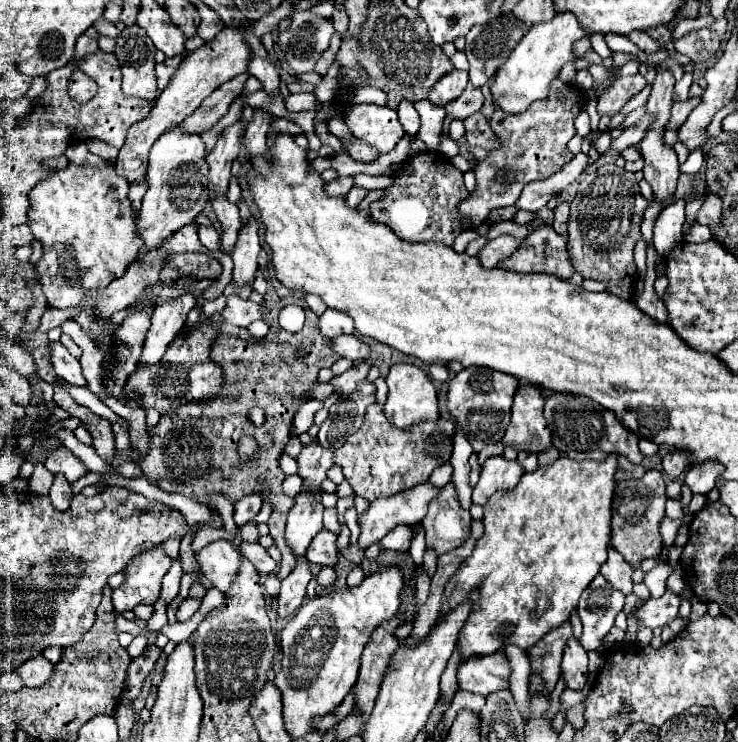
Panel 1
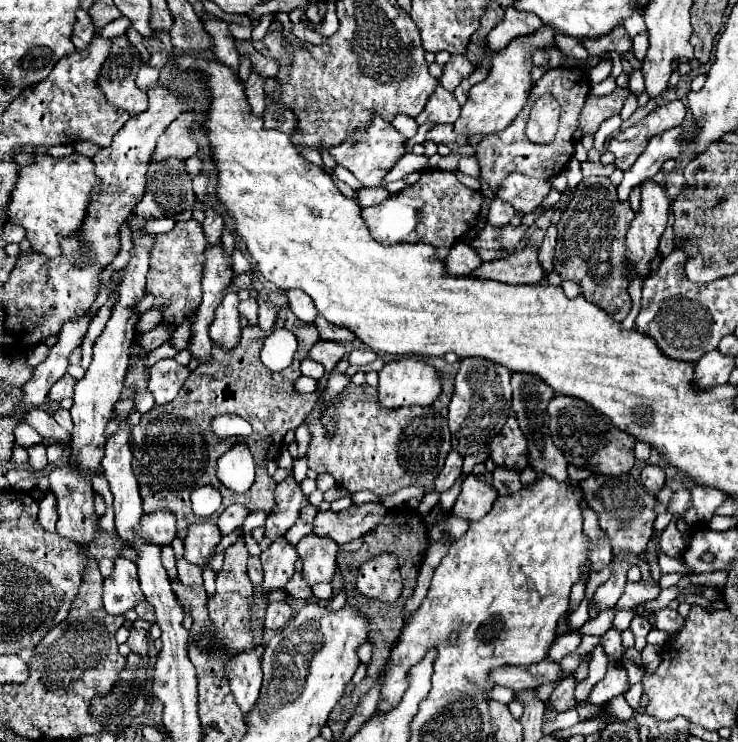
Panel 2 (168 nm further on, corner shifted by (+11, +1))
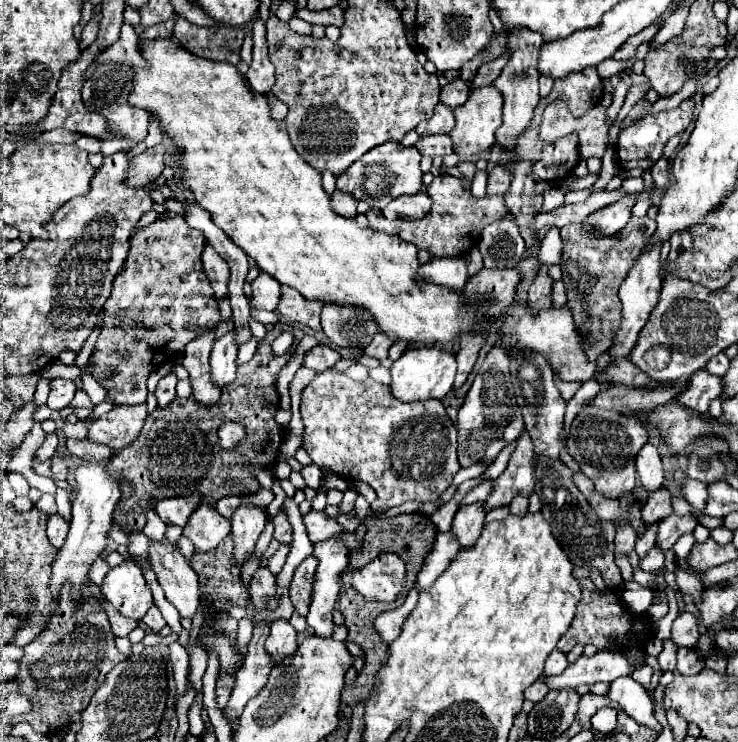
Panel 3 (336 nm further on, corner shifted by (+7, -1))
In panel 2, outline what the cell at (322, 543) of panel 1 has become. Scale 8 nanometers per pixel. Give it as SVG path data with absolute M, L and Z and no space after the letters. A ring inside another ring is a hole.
M310 533L298 541L296 551L298 557L304 561L302 577L308 581L308 585L332 579L336 569L336 551L338 551L336 541L332 541L330 537L320 537L316 533Z

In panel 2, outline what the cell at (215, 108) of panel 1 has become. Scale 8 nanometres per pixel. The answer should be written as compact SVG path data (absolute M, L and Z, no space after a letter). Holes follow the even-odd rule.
M184 111L180 117L176 117L168 129L160 135L154 159L168 159L168 157L180 157L188 159L198 151L198 145L194 141L194 123L196 123L196 111Z

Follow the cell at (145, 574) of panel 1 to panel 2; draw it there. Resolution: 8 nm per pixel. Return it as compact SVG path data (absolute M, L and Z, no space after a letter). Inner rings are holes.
M118 557L112 575L104 579L104 609L110 615L122 615L140 601L144 601L144 595L138 585L138 567L130 559Z

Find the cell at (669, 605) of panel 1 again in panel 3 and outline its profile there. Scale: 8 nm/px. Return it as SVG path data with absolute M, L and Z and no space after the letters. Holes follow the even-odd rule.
M680 613L672 625L672 641L682 647L694 649L700 641L700 631L696 617L692 613Z

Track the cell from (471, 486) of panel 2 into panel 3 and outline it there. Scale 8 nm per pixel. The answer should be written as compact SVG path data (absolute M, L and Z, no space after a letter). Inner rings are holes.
M480 503L460 507L452 521L452 535L458 539L460 549L468 549L482 533L486 511L480 511Z

